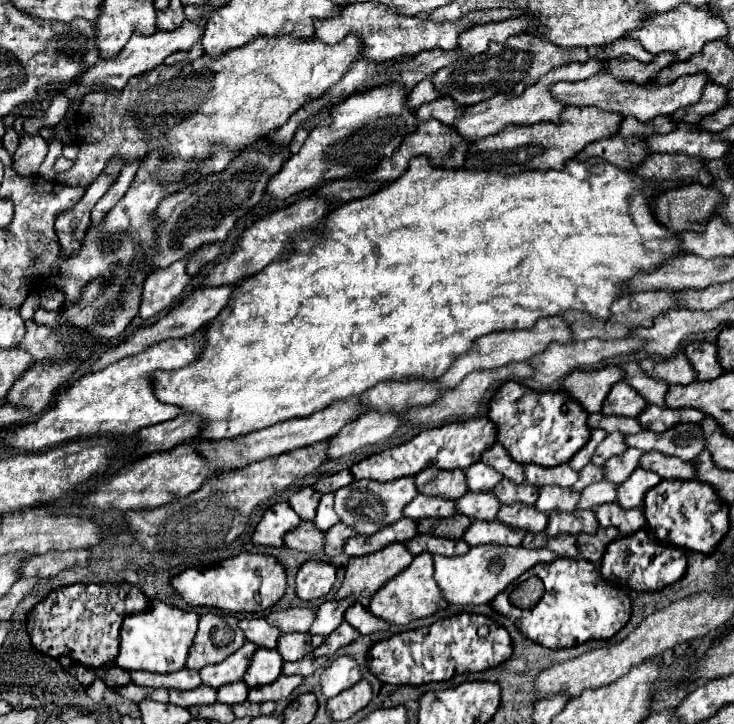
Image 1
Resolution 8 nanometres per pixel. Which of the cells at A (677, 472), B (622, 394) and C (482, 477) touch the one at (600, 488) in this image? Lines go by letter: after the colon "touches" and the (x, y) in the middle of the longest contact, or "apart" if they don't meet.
A: apart
B: apart
C: apart

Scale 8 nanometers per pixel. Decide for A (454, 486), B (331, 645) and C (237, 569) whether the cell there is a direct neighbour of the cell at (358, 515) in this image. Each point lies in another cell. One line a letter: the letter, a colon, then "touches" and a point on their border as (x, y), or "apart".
A: touches (416, 485)
B: apart
C: apart

